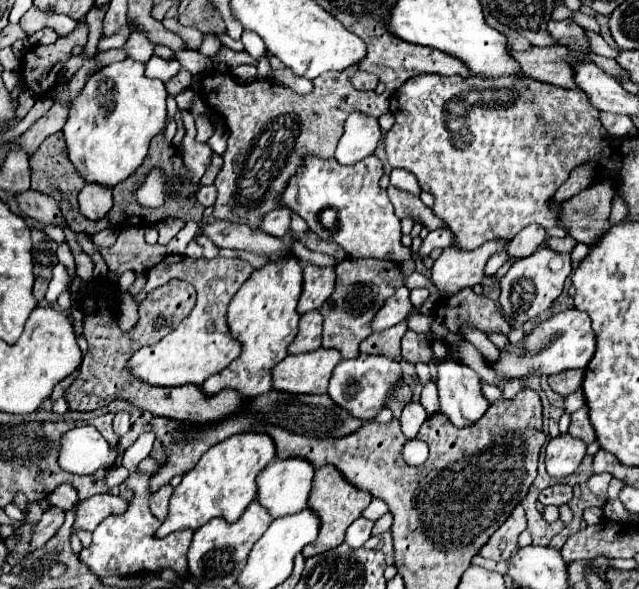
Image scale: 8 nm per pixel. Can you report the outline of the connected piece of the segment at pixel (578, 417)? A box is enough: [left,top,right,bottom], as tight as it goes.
[568,405,596,445]

